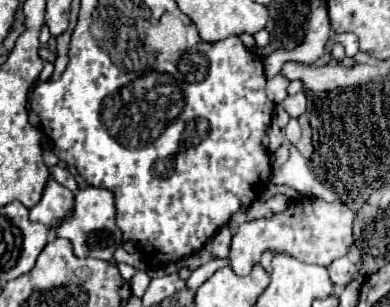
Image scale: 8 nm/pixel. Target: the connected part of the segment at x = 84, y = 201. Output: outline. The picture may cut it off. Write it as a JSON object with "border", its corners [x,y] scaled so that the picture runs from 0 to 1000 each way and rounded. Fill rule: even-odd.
{"border":[[[241,606],[200,619],[185,704],[144,743],[144,762],[159,775],[174,775],[190,801],[190,827],[205,840],[231,834],[231,840],[256,840],[256,847],[287,847],[297,808],[318,795],[313,749],[303,749],[303,730],[297,730],[292,632],[272,612],[241,612]]]}

